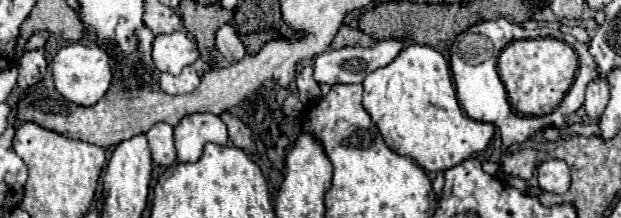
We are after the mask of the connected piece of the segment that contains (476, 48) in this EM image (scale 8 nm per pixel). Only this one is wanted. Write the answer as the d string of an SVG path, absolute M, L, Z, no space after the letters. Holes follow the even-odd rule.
M498 18L498 20L488 20L488 22L480 22L474 24L472 28L468 28L466 32L462 32L450 46L450 70L454 74L454 86L456 86L456 96L458 102L462 106L464 112L468 112L468 116L472 120L482 120L482 122L492 122L494 126L498 126L498 130L502 132L502 146L510 148L510 146L518 146L522 142L526 142L528 138L532 138L536 132L544 130L546 126L562 126L566 122L566 118L570 114L574 114L578 108L582 108L584 104L584 92L588 82L598 78L598 68L594 58L588 52L588 46L578 42L574 36L564 34L560 30L550 30L550 28L536 28L536 30L526 30L518 24L508 22L506 18ZM542 36L552 36L558 40L564 40L566 44L570 44L576 52L578 52L578 72L574 78L574 84L570 86L570 90L566 92L564 100L560 102L560 106L544 116L520 116L514 114L508 106L504 88L502 88L502 80L498 76L498 54L502 52L502 48L514 40L522 40L522 38L542 38Z

